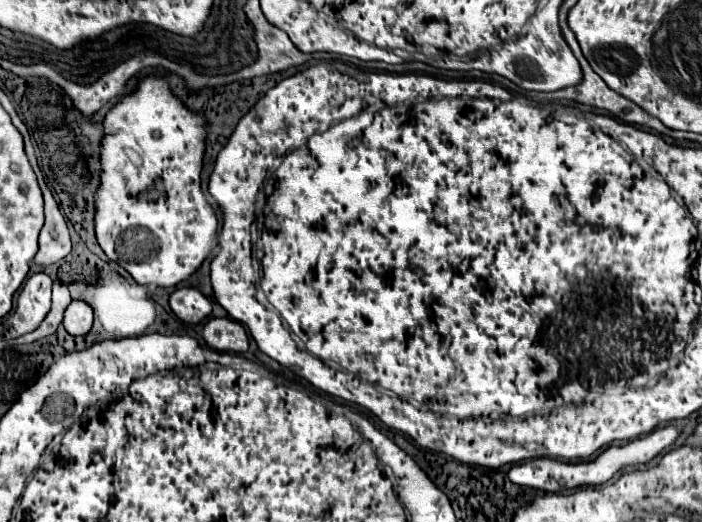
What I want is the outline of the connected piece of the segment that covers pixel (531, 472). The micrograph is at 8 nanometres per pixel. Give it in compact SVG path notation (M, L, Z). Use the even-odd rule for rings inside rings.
M666 425L666 427L658 427L652 433L638 437L634 441L628 441L622 447L608 447L606 451L602 451L596 459L590 461L578 461L578 463L568 463L568 461L558 461L558 459L532 459L520 465L514 465L508 471L508 477L512 483L522 485L522 487L532 487L532 489L540 489L540 491L548 491L548 493L564 493L570 489L578 489L578 487L598 487L604 485L606 481L610 481L618 471L626 469L626 467L638 467L638 465L648 465L654 457L658 457L664 449L672 447L676 443L676 439L680 437L682 429L678 429L676 425Z

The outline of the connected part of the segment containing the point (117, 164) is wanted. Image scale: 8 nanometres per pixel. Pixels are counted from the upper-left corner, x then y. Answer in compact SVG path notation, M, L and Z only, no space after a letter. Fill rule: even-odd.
M148 77L144 79L138 89L130 95L126 95L118 105L112 107L112 111L104 119L104 139L100 143L102 147L102 187L98 187L98 213L96 213L96 239L108 259L116 261L120 267L124 267L136 283L140 285L158 285L158 287L174 287L180 281L188 279L200 265L202 261L216 251L216 229L218 229L218 219L212 211L212 207L206 203L202 189L200 189L200 171L202 171L202 155L206 147L206 121L202 115L194 115L188 107L184 107L168 89L166 81Z

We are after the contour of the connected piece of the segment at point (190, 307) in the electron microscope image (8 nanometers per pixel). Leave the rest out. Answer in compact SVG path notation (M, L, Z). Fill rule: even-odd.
M194 287L176 289L170 295L170 309L174 315L186 323L200 323L212 313L210 301Z

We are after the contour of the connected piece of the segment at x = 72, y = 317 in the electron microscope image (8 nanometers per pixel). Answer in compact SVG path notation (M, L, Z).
M72 301L62 323L70 335L86 335L92 329L92 319L92 307L86 301Z

